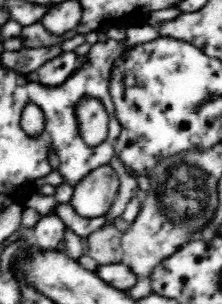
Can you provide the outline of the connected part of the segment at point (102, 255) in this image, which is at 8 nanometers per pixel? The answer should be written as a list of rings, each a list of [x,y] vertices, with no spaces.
[[[112,224],[104,225],[85,239],[86,253],[97,264],[121,263],[124,256],[121,247],[123,233]]]

